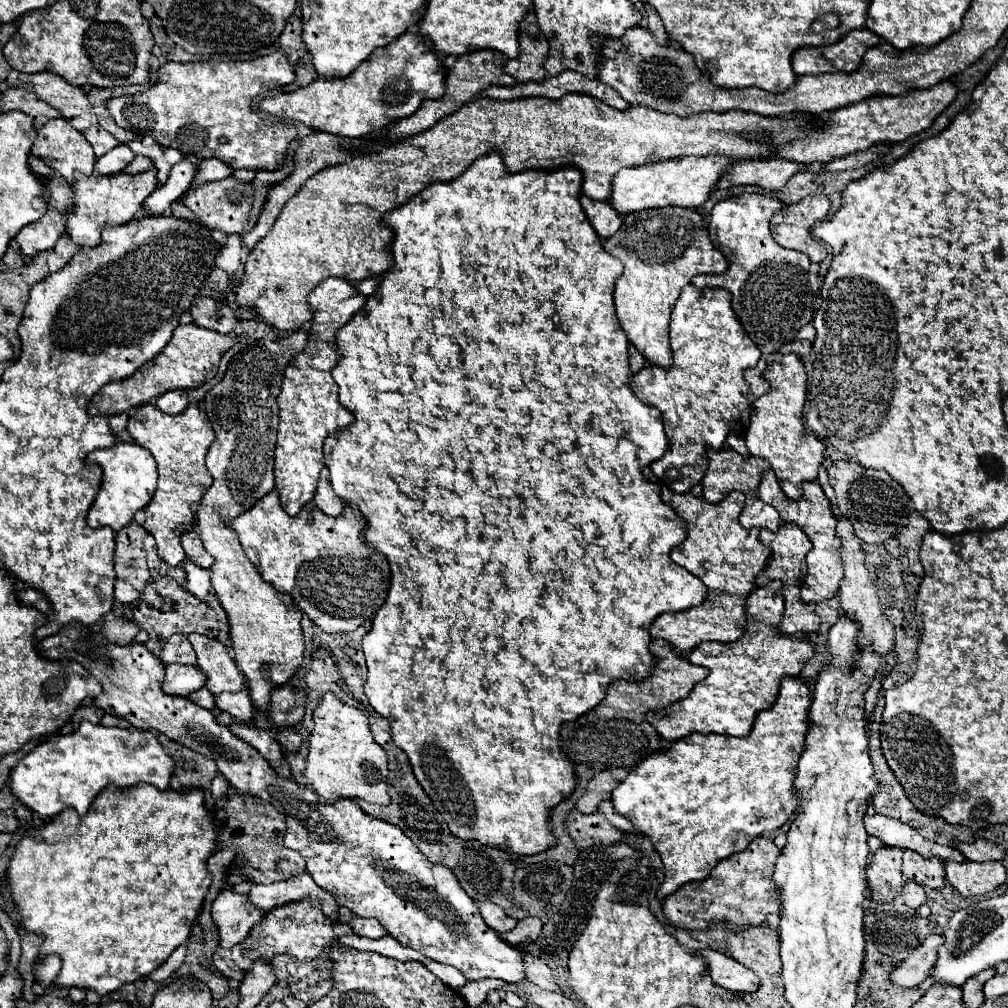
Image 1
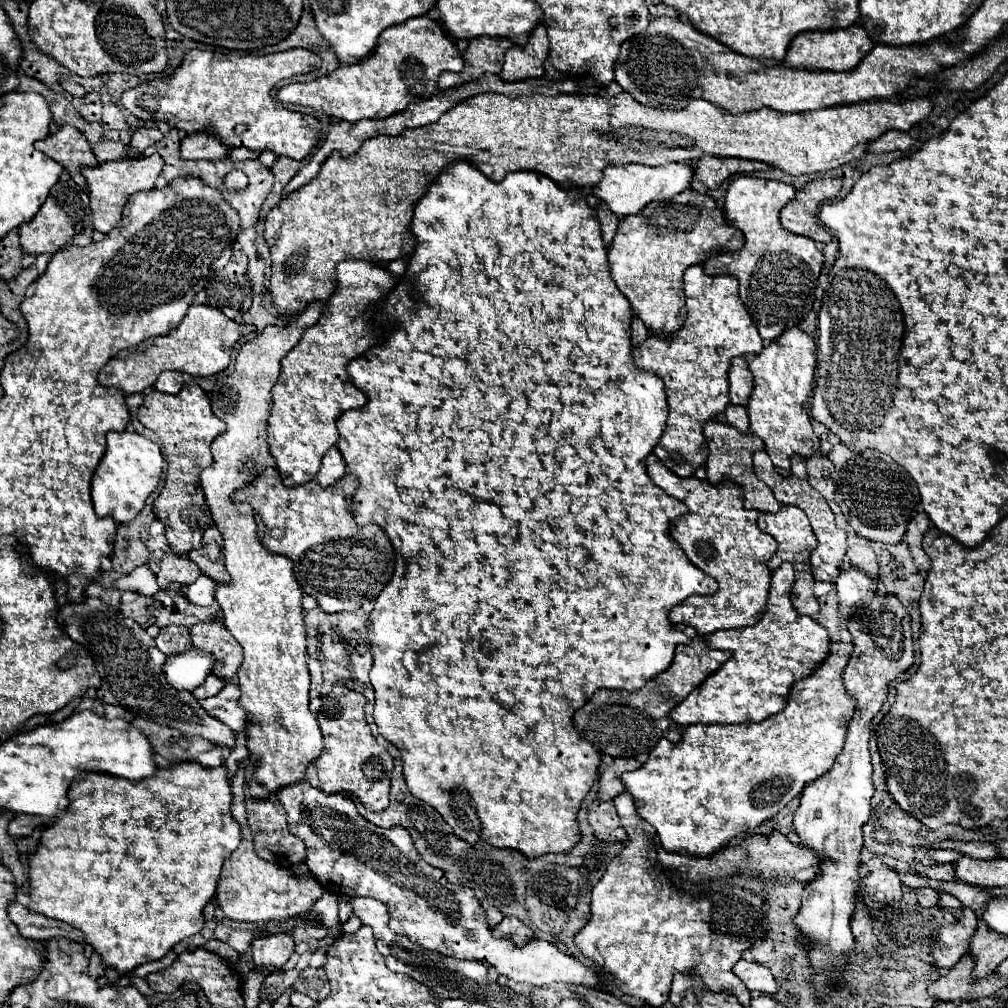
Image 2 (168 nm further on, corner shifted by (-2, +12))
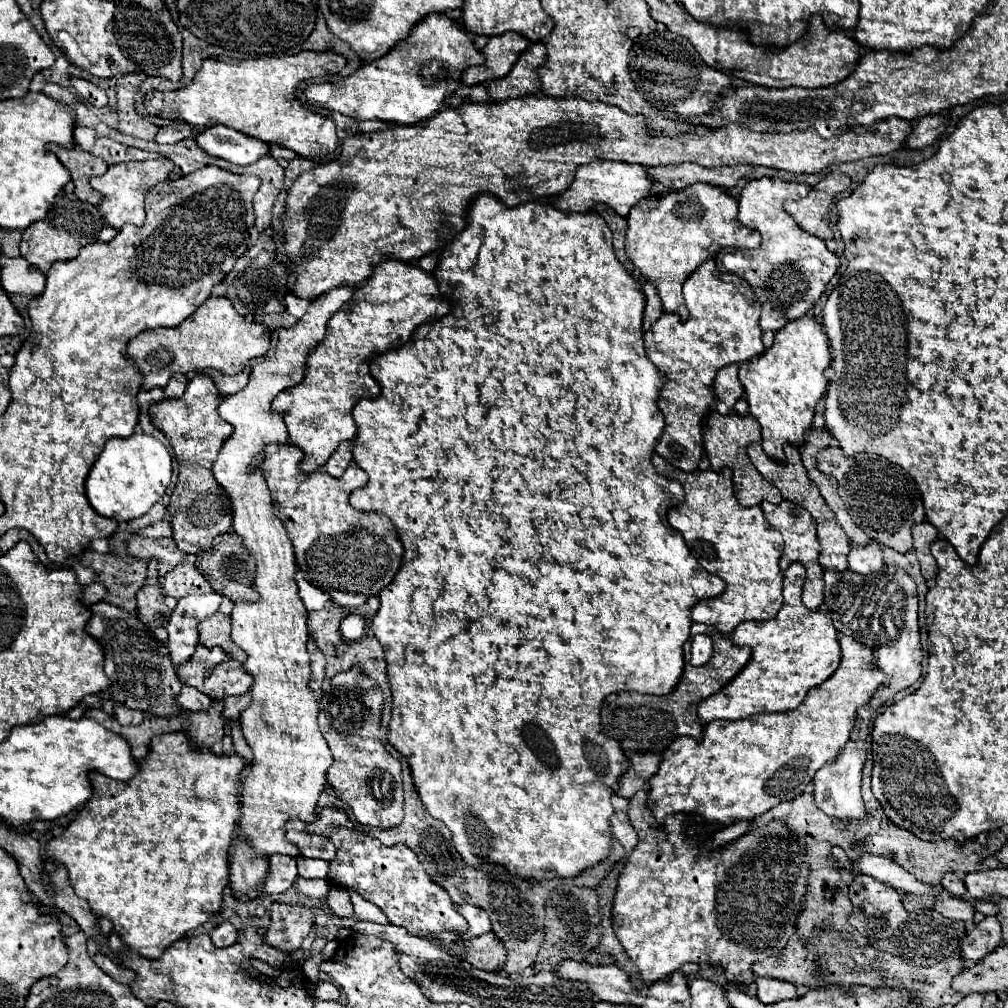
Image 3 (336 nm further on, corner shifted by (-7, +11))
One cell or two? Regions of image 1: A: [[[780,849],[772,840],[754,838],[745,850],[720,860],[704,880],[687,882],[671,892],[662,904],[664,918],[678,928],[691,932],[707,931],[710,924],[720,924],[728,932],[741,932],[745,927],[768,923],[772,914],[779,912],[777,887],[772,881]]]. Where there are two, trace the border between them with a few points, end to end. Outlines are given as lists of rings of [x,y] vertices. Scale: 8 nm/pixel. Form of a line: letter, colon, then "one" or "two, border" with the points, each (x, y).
A: one

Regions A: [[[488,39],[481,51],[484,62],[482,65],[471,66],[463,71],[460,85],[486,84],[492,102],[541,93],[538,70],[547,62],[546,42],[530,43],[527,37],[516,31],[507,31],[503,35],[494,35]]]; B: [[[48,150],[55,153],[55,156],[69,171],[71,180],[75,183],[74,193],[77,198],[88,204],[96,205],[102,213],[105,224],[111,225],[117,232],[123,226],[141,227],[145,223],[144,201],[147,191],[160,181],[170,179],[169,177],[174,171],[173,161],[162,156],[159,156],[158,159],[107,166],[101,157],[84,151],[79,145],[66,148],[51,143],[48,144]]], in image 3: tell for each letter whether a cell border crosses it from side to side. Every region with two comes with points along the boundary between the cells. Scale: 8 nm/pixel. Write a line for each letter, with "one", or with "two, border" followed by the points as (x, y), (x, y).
A: two, border (530, 43), (503, 76), (494, 78), (486, 84)
B: two, border (109, 166), (102, 174), (94, 175), (89, 179), (89, 183), (101, 195), (97, 205)

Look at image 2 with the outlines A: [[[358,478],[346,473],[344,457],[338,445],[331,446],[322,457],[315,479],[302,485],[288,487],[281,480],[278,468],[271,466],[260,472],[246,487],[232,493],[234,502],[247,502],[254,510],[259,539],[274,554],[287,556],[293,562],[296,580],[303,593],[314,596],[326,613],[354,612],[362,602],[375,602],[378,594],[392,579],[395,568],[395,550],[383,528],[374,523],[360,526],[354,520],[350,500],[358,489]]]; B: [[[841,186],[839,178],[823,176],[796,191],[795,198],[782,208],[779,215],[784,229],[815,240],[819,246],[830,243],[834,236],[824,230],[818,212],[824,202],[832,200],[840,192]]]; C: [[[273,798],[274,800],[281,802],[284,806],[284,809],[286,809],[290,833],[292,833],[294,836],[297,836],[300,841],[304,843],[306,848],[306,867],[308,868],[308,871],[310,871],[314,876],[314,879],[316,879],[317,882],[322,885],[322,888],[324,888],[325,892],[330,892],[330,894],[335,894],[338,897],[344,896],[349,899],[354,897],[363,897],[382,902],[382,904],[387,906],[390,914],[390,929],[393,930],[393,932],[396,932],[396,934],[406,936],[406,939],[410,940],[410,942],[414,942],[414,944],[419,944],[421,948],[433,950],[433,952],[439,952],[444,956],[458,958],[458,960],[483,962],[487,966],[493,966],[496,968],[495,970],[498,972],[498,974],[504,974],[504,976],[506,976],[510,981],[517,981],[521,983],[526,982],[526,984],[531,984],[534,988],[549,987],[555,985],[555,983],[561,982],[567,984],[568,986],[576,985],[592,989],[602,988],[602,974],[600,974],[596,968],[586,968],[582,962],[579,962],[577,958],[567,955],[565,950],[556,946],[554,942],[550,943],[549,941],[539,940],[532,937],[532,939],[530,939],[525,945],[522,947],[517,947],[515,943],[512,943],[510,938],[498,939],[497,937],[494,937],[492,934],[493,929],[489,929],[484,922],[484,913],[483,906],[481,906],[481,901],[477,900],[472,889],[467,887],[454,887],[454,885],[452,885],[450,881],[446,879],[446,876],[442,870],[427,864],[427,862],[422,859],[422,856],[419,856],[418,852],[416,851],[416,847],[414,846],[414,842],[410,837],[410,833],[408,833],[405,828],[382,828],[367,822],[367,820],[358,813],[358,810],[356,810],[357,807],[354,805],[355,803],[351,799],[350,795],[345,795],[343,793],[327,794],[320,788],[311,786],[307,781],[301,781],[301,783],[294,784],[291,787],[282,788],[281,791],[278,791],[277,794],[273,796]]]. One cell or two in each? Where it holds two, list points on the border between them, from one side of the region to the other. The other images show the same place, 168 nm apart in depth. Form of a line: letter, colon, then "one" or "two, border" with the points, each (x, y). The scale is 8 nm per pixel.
A: two, border (345, 473), (326, 487), (314, 479)
B: one
C: one

